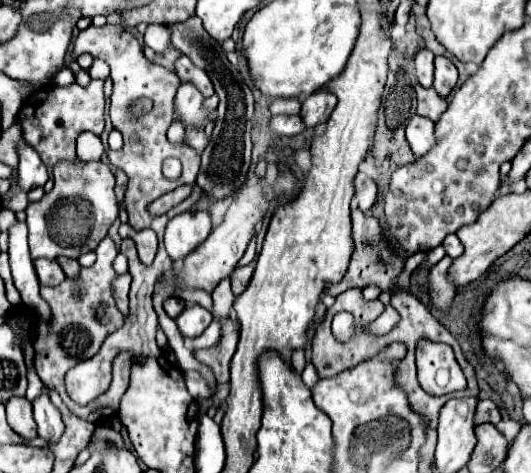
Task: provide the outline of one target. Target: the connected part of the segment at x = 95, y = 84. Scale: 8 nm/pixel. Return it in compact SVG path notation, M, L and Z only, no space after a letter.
M93 79L87 87L79 87L77 83L69 87L41 87L35 91L23 105L19 113L19 121L23 127L23 137L37 149L43 163L53 167L61 161L77 161L75 155L75 139L81 131L93 131L101 135L103 131L103 81Z

